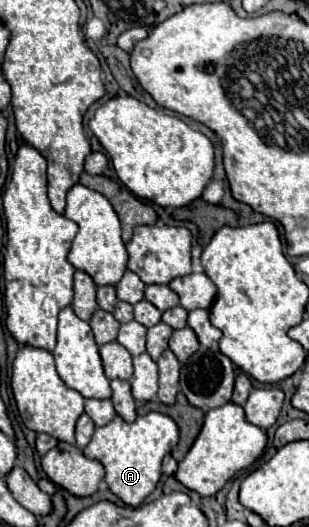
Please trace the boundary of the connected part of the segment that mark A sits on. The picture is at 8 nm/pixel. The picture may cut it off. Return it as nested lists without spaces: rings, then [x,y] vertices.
[[[151,411],[149,415],[137,417],[133,423],[125,423],[115,417],[111,423],[97,427],[91,443],[83,449],[83,455],[99,461],[105,467],[105,483],[125,505],[137,507],[155,489],[161,477],[163,457],[177,445],[179,433],[171,417]]]

